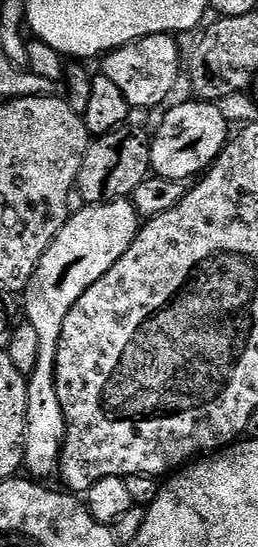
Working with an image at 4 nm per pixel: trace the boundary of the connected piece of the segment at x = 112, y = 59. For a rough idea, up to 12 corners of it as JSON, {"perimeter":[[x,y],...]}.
{"perimeter":[[166,33],[102,58],[102,76],[132,110],[175,89],[179,45]]}

